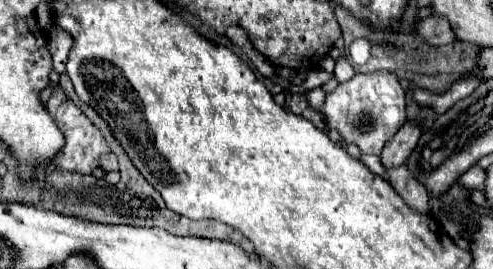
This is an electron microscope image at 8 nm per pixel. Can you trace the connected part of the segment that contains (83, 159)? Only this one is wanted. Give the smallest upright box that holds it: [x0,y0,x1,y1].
[45,84,109,174]

